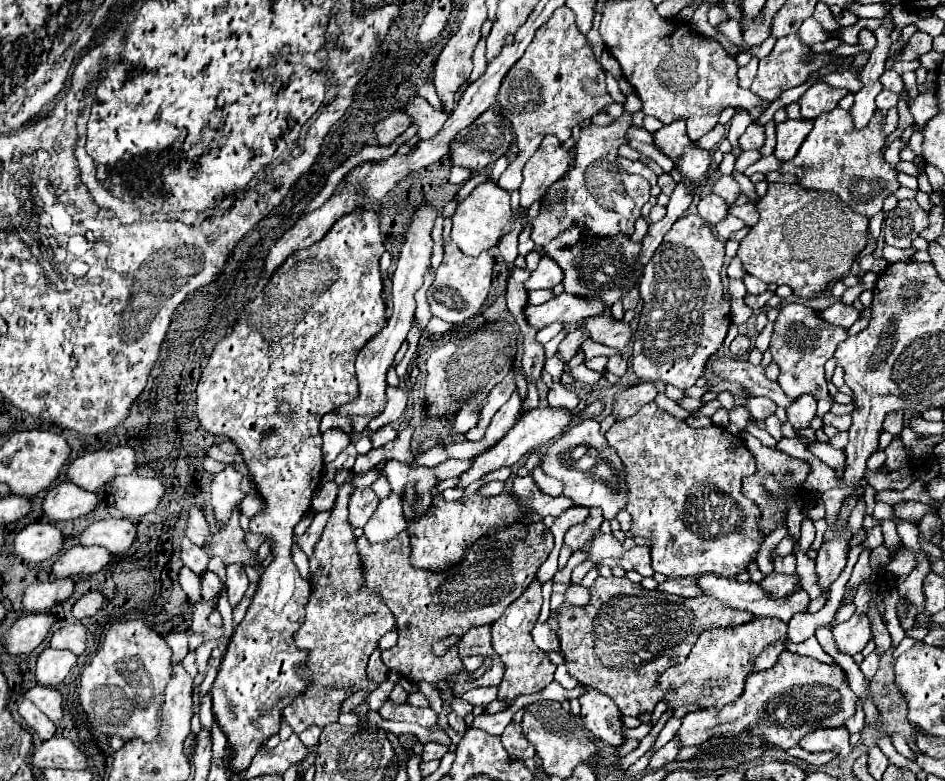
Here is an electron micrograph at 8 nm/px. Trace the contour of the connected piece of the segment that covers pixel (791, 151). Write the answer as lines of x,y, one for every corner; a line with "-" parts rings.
785,120
777,124
777,146
775,156
783,162
791,160
813,128
813,120

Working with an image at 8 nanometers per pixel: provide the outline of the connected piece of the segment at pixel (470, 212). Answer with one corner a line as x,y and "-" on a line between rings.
483,182
457,206
457,212
453,214
451,242
455,242
465,256
479,256
481,252
497,246
499,232
509,222
509,218
511,218
509,192
491,182

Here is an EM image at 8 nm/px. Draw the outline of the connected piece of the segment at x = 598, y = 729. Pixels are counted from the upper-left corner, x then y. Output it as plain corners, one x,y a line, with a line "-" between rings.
587,688
587,694
581,696
579,702
581,702
581,718
585,726
599,740
613,744
613,746
621,746
625,742
621,712
609,696
593,688

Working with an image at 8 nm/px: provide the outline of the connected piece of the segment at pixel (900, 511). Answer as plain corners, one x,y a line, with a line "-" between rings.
905,502
905,504
895,506
895,514
899,518
903,518
903,520
909,520
909,522
919,522
925,516
927,510
929,508
923,506
923,504
919,504
919,502

